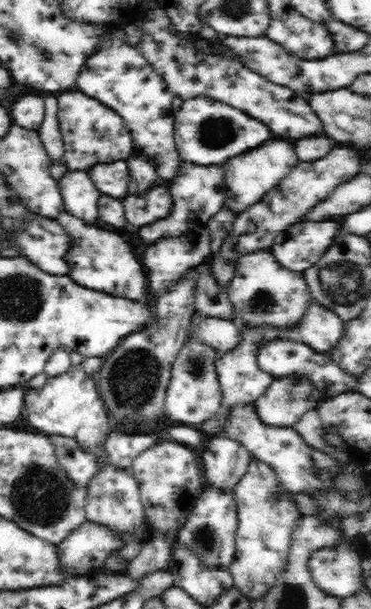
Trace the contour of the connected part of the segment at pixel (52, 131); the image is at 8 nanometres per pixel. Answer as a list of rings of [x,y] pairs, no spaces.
[[[45,97],[45,117],[38,129],[40,138],[43,140],[47,154],[51,160],[57,161],[64,156],[64,137],[62,136],[57,97]]]

